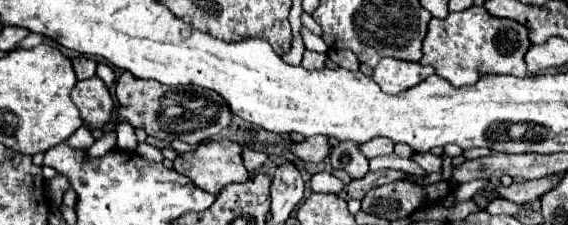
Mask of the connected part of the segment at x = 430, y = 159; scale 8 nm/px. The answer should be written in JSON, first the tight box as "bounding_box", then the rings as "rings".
{"bounding_box":[412,153,442,173],"rings":[[[414,153],[412,159],[424,167],[428,173],[440,173],[442,171],[442,157],[434,153]]]}

